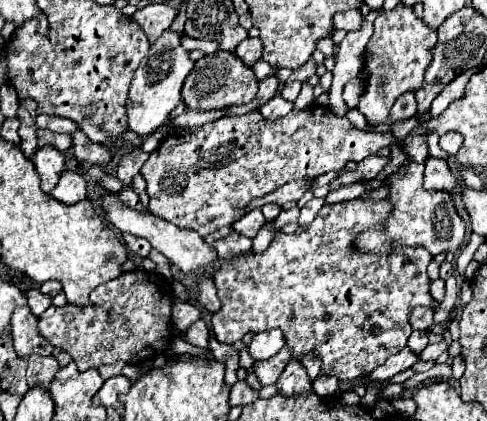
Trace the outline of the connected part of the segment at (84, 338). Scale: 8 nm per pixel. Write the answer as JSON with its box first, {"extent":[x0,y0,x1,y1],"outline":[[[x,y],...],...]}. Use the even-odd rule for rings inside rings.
{"extent":[39,269,171,379],"outline":[[[135,269],[121,273],[117,277],[117,309],[105,307],[105,305],[65,305],[65,307],[55,307],[51,305],[41,317],[39,317],[39,331],[49,343],[55,347],[63,349],[73,357],[79,369],[89,369],[95,367],[103,379],[109,379],[113,375],[119,375],[125,365],[139,365],[147,359],[155,359],[159,353],[163,353],[171,341],[171,331],[169,331],[169,321],[171,321],[171,287],[167,279],[163,277],[147,277],[147,271]]]}

